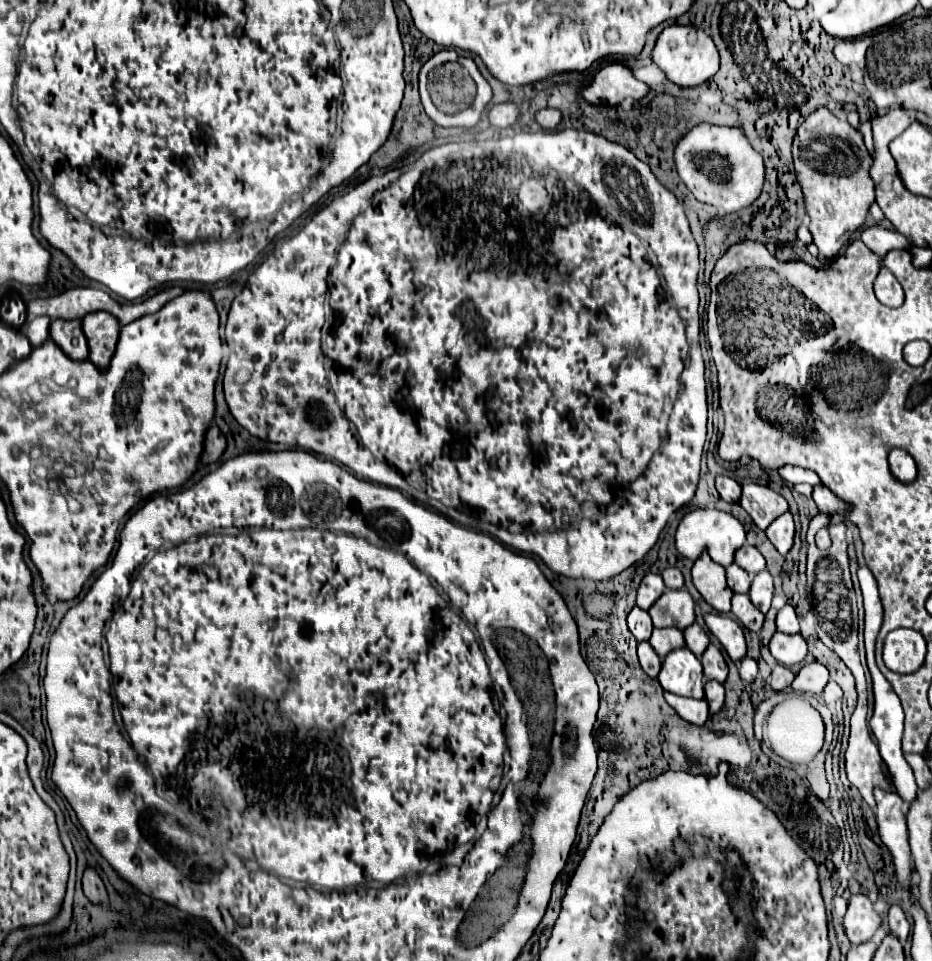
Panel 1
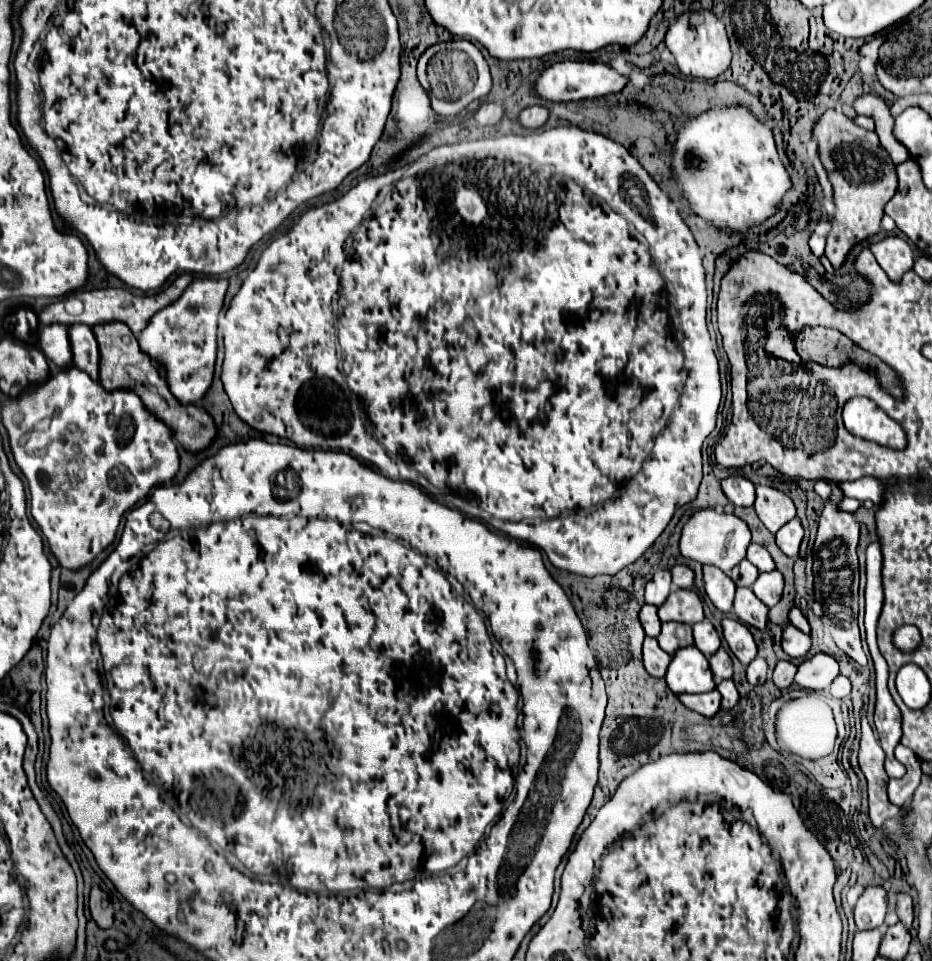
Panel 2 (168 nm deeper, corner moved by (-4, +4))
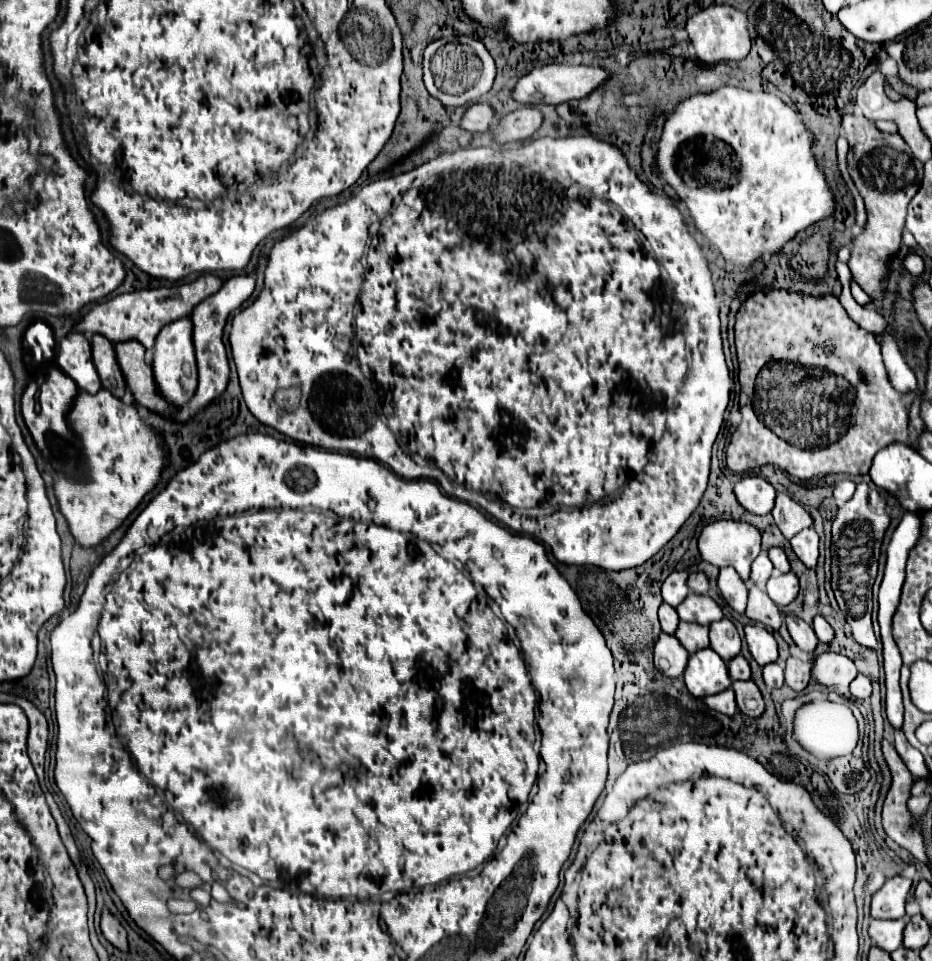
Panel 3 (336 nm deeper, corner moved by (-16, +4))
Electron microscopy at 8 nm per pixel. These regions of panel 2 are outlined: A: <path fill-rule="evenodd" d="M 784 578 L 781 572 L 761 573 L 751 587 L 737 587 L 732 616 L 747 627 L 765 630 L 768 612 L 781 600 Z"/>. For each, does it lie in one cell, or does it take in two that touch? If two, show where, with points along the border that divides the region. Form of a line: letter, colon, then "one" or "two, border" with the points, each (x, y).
A: two, border (751, 587), (753, 594), (768, 609)

